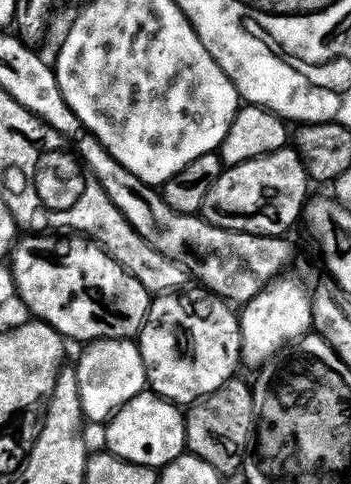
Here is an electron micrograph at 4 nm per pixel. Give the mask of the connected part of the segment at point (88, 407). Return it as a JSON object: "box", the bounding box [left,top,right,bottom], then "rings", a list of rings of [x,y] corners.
{"box":[75,341,147,423],"rings":[[[136,341],[97,342],[88,347],[89,350],[75,366],[79,380],[79,394],[83,404],[83,412],[90,423],[108,423],[118,411],[124,409],[129,402],[146,393],[147,372],[143,364],[140,345]]]}

